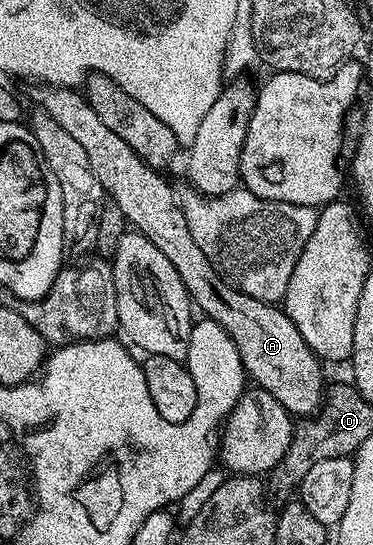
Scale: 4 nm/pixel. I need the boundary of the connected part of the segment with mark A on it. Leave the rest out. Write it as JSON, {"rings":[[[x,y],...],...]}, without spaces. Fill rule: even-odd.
{"rings":[[[42,84],[36,85],[34,89],[35,91],[31,94],[32,100],[35,101],[34,105],[49,116],[53,116],[53,120],[57,120],[57,124],[61,124],[61,128],[65,128],[65,132],[69,132],[69,136],[74,136],[77,139],[77,144],[81,144],[81,149],[84,150],[85,157],[89,160],[89,168],[93,168],[97,180],[101,180],[104,195],[110,201],[115,202],[124,212],[125,220],[138,233],[144,234],[155,245],[157,252],[163,253],[165,260],[169,260],[169,264],[173,264],[173,268],[177,268],[177,276],[181,276],[181,284],[185,284],[187,296],[197,307],[198,313],[204,318],[212,318],[217,324],[221,324],[221,328],[225,328],[225,332],[229,332],[229,340],[233,340],[233,344],[237,344],[243,373],[247,375],[248,379],[258,389],[269,392],[269,396],[273,396],[273,400],[281,403],[292,416],[318,414],[325,402],[324,363],[319,355],[309,348],[309,344],[305,344],[299,326],[293,324],[286,309],[270,302],[262,302],[253,296],[245,296],[245,292],[230,286],[217,273],[213,264],[209,264],[205,252],[201,252],[197,240],[193,240],[193,232],[189,232],[189,224],[183,215],[180,199],[177,194],[175,198],[170,184],[159,175],[162,173],[145,160],[141,160],[141,156],[137,156],[137,152],[133,152],[133,148],[129,148],[129,144],[125,144],[125,140],[121,140],[121,136],[117,136],[117,132],[112,132],[101,121],[97,112],[93,112],[86,97],[78,89]]]}

